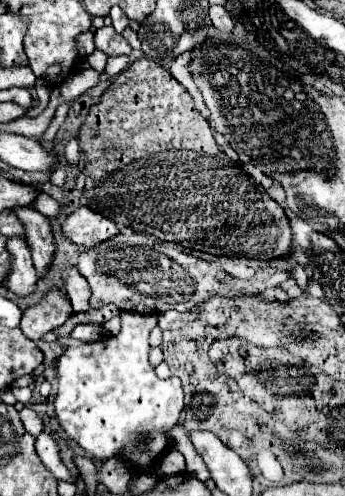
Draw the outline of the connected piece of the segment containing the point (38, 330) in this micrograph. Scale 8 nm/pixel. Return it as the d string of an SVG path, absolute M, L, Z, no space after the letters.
M51 288L41 298L41 302L29 306L23 312L19 326L21 326L23 334L27 334L29 340L39 340L47 332L65 324L65 320L71 314L73 314L73 310L71 310L69 298L59 288Z

